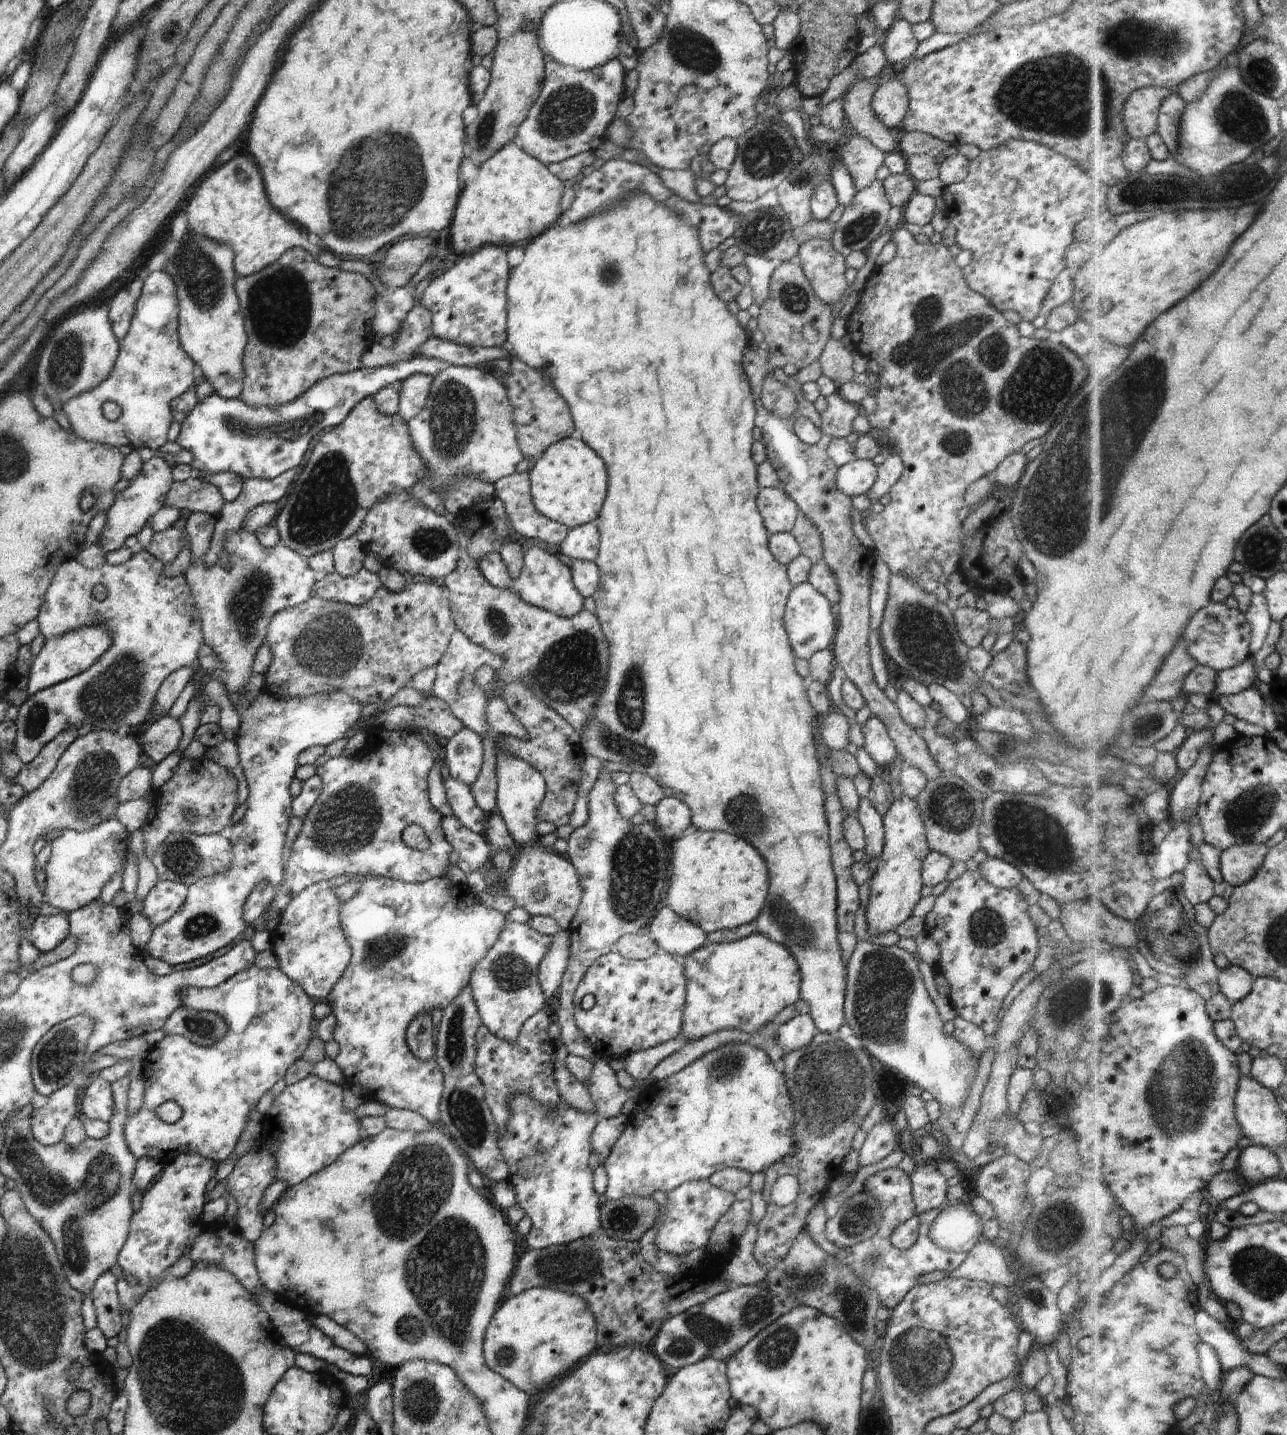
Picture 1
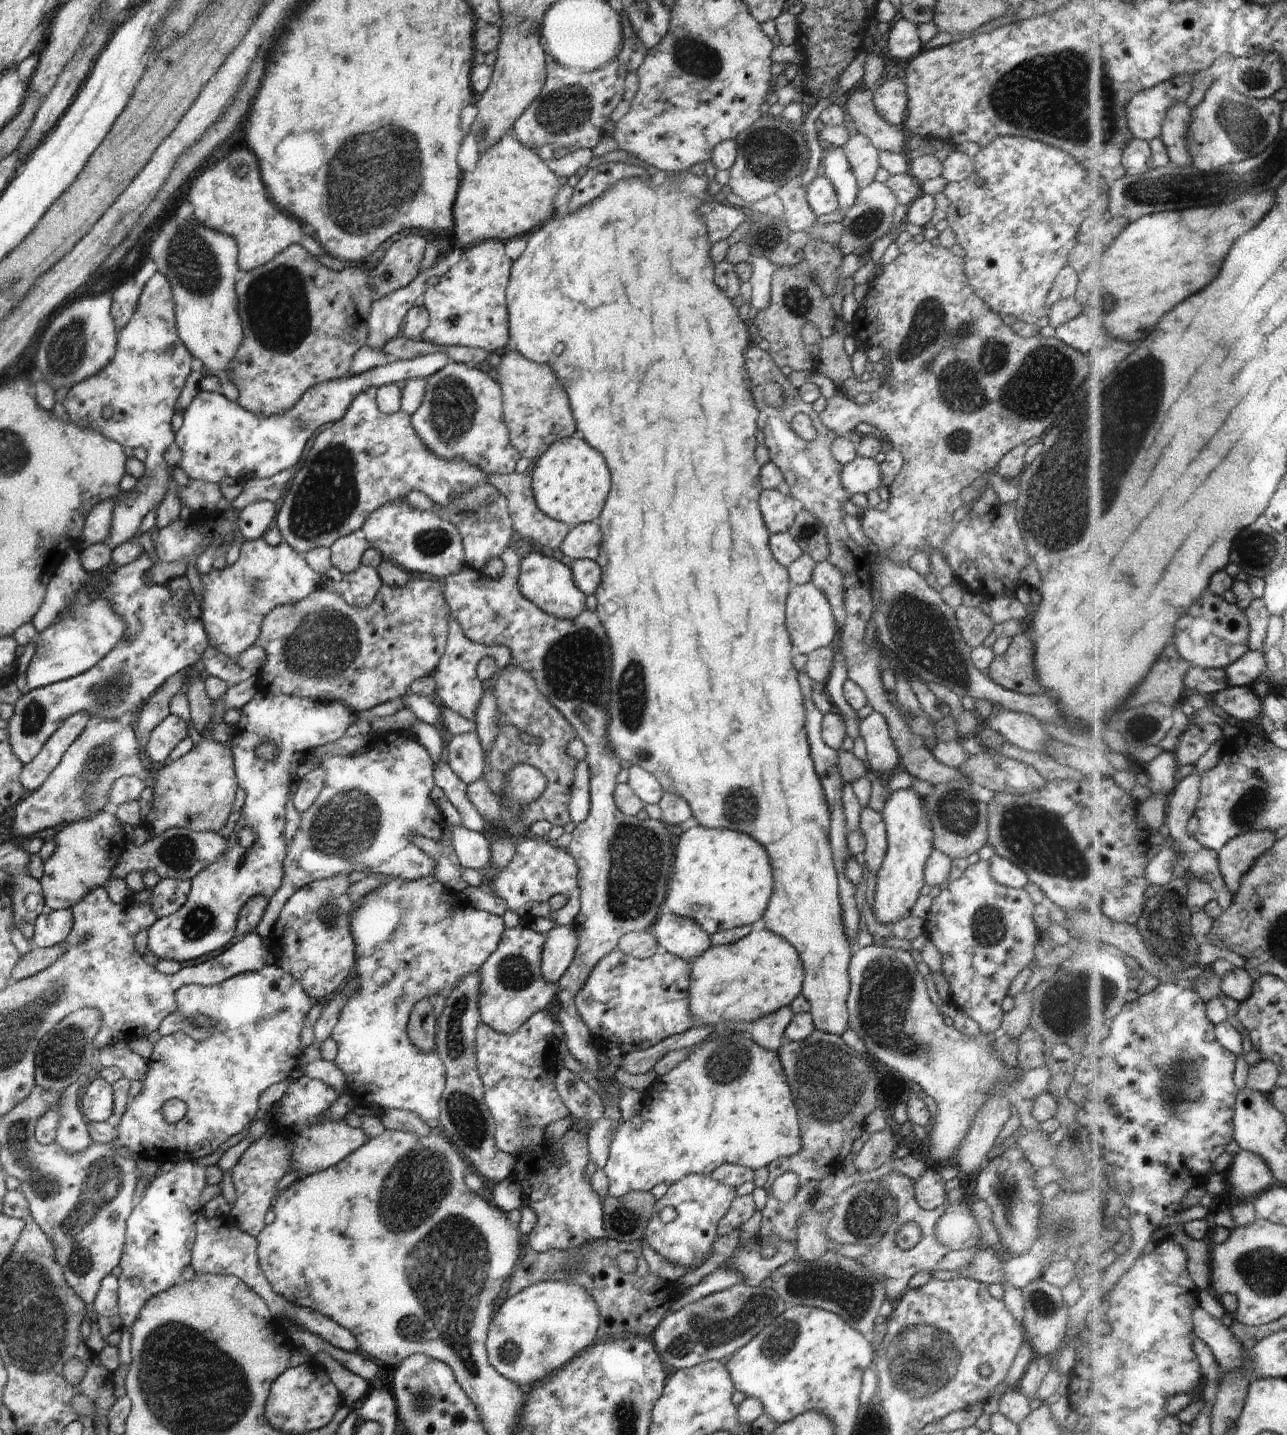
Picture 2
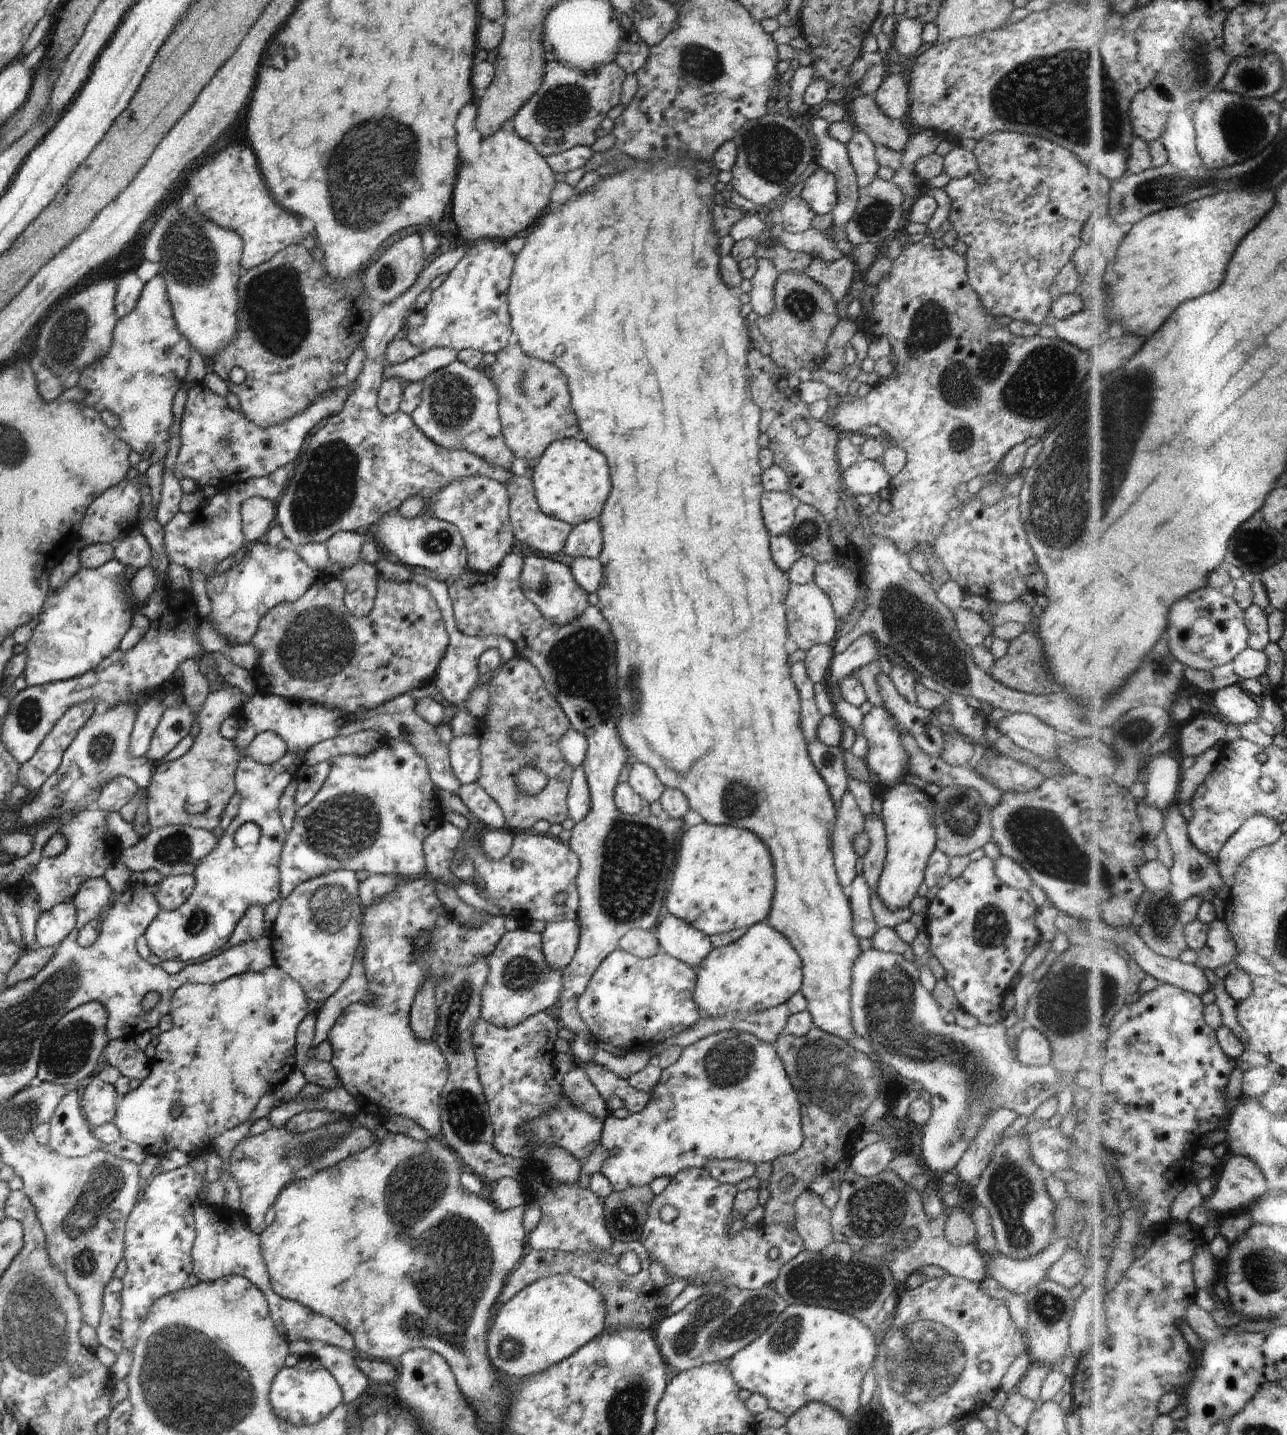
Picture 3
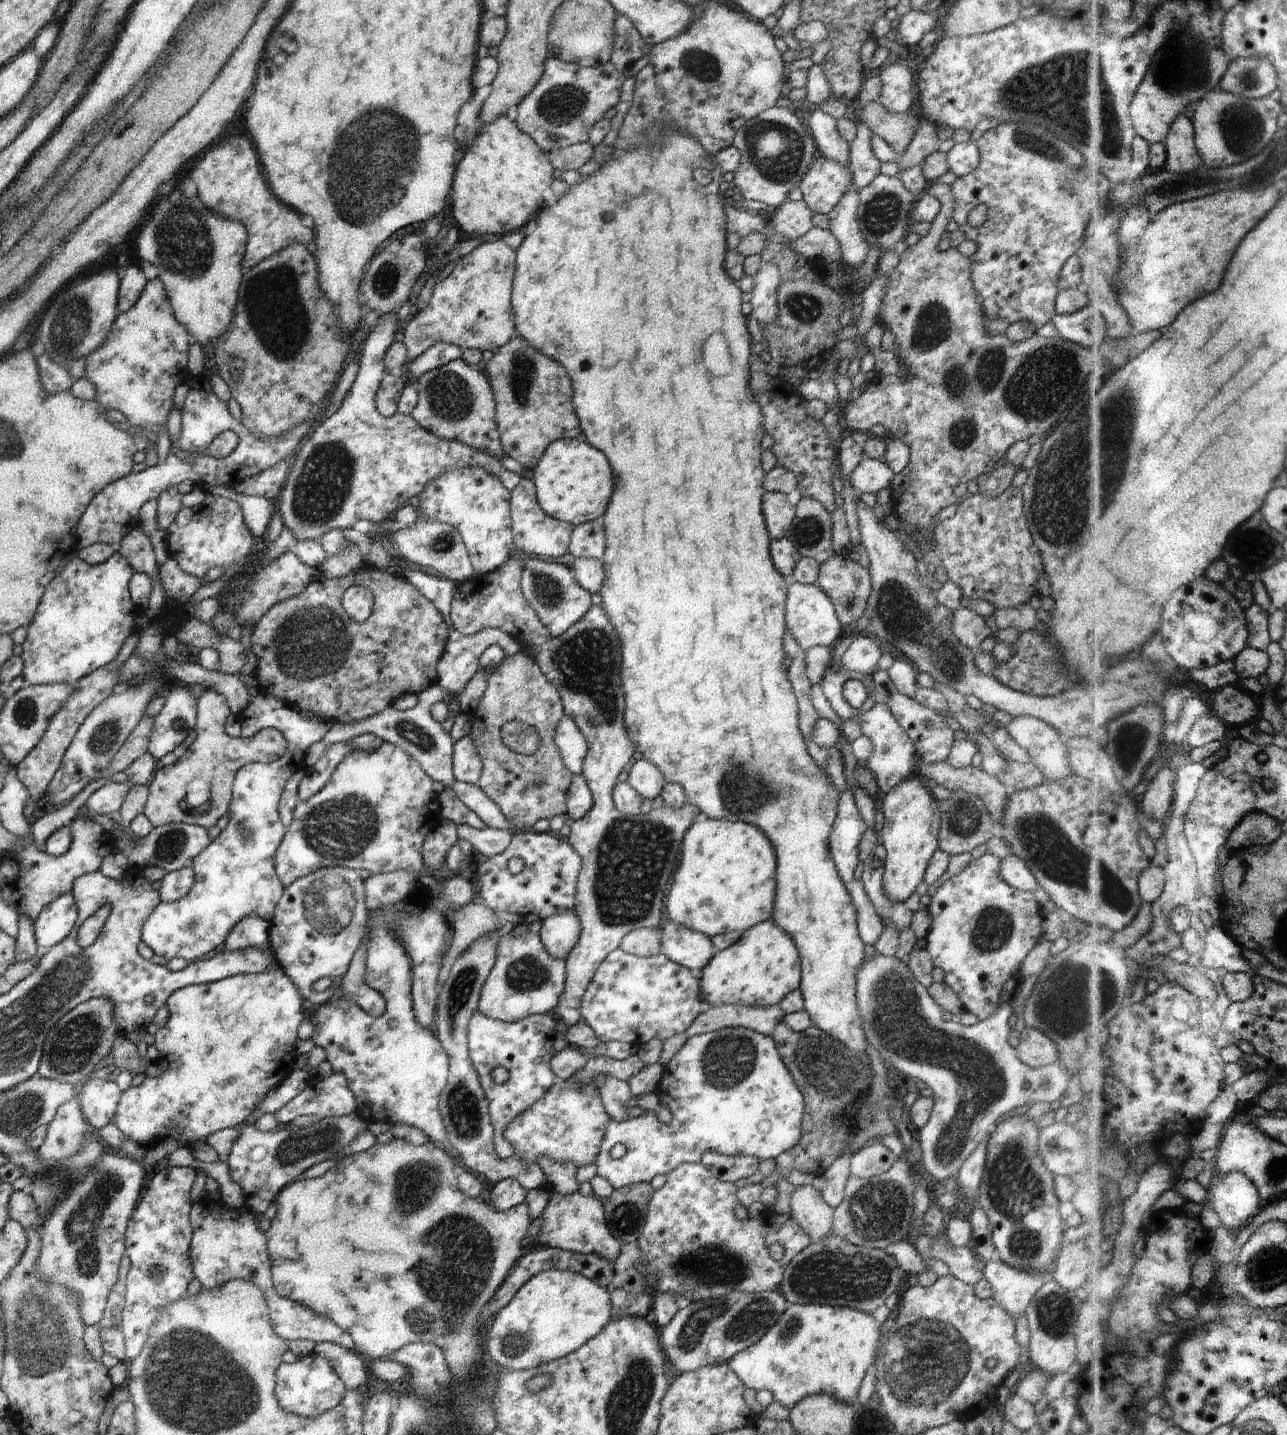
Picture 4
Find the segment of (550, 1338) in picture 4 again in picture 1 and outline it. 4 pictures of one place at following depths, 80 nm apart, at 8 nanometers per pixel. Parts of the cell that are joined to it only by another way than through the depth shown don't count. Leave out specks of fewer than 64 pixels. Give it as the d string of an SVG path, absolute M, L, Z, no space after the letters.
M534 1287L502 1301L487 1326L483 1355L488 1368L530 1396L551 1386L596 1352L596 1329L583 1298L558 1288Z

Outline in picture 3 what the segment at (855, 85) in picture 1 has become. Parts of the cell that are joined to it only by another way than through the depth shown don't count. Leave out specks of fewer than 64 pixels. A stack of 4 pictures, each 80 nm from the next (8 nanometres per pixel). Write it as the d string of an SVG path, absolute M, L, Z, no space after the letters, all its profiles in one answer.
M859 95L852 100L852 114L856 126L864 131L875 145L903 152L914 131L908 121L887 117L870 95Z

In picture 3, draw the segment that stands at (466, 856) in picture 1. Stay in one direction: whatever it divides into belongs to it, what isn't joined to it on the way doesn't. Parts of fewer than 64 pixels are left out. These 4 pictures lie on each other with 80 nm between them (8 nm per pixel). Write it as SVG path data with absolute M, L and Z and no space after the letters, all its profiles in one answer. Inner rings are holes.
M522 831L515 832L513 837L513 845L510 852L499 861L488 858L479 843L478 834L464 834L459 842L462 852L471 860L472 865L476 868L476 873L479 874L484 882L484 895L490 899L500 910L502 916L516 918L524 925L531 923L533 920L544 920L544 922L557 922L557 921L576 921L577 910L579 909L579 892L577 891L576 876L580 868L578 857L567 843L562 842L557 837L550 837L550 835L540 835L536 832ZM514 862L522 862L521 866L514 866ZM556 894L568 894L564 904L556 904L554 898Z

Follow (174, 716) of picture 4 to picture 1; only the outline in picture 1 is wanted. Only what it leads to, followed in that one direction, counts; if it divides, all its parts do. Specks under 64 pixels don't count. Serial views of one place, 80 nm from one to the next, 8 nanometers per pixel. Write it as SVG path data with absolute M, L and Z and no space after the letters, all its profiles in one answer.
M169 715L156 720L137 740L142 753L148 754L157 764L179 747L183 730L176 718Z

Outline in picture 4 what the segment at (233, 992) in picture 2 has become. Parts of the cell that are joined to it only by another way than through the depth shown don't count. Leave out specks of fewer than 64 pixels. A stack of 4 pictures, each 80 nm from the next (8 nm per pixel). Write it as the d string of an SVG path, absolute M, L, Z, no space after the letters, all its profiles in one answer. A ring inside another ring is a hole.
M283 971L234 975L218 982L188 985L175 990L165 1004L165 1007L169 1010L169 1019L166 1026L161 1029L152 1028L156 1050L158 1050L157 1066L160 1069L160 1074L154 1078L146 1076L139 1085L132 1085L122 1092L112 1123L120 1129L120 1132L124 1133L127 1139L134 1140L140 1146L147 1146L149 1143L156 1144L156 1142L172 1137L188 1147L200 1142L200 1140L204 1141L209 1134L244 1123L248 1117L252 1116L252 1112L268 1094L268 1091L276 1088L291 1073L291 1068L300 1063L296 1055L295 1042L297 1041L297 1026L305 1020L303 1014L305 1005L307 1003L304 1002L297 986ZM174 1126L176 1126L175 1133L171 1131L171 1127Z

